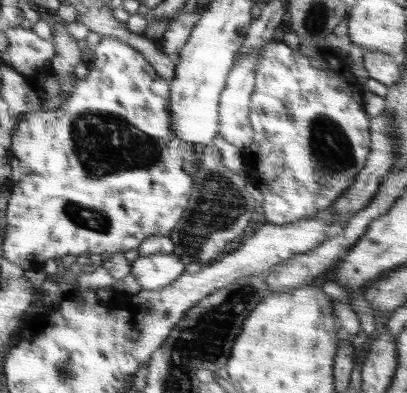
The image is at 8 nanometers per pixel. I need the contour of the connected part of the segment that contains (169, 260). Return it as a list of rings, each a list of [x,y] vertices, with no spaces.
[[[152,254],[131,263],[131,275],[144,290],[164,288],[184,272],[185,265],[172,254]]]

